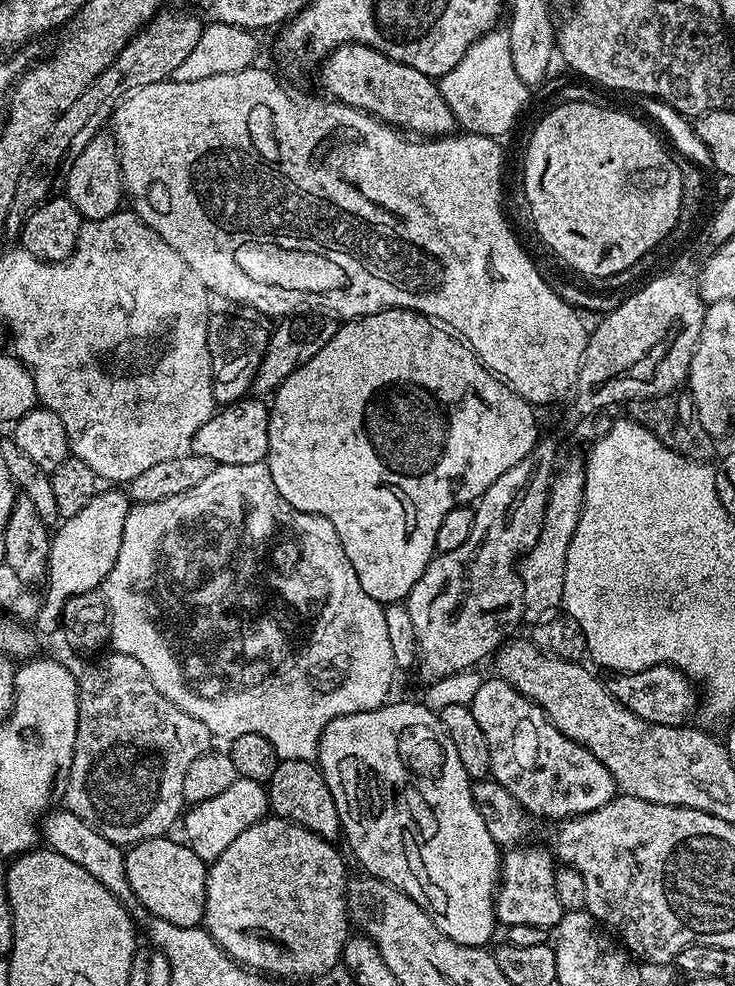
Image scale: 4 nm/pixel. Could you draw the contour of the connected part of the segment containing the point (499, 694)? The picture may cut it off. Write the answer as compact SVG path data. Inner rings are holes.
M481 679L470 707L482 734L486 734L486 742L490 742L491 779L506 786L529 816L559 822L597 812L616 799L618 789L610 770L590 750L566 738L548 721L548 715L514 690L510 682L491 679Z

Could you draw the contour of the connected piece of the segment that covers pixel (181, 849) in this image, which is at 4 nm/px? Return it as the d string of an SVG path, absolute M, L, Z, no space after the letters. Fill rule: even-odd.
M167 835L155 836L131 845L124 853L126 878L130 878L130 888L149 916L174 922L174 926L194 928L204 919L208 877L206 862L198 858L187 843L168 839L172 838Z

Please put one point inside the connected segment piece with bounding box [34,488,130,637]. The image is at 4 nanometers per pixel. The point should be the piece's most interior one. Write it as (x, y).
(83, 550)

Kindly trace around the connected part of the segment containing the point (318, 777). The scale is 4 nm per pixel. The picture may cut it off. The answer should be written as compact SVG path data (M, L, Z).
M280 760L276 765L274 774L267 780L266 787L268 790L268 806L273 816L281 816L284 820L294 822L298 826L302 826L306 830L310 830L314 834L318 834L323 840L331 840L333 842L339 841L342 836L342 829L340 826L340 819L338 818L338 806L334 806L334 794L330 794L330 786L326 786L326 778L321 774L319 767L311 760Z

